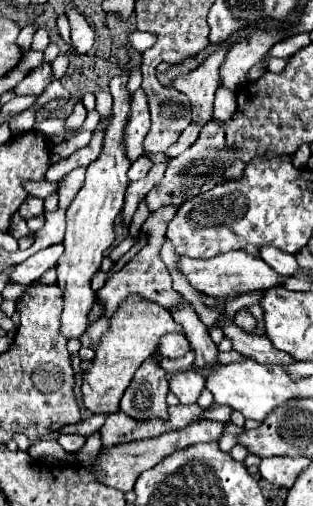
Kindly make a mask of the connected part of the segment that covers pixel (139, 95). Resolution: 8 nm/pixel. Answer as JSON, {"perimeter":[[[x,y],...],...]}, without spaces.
{"perimeter":[[[139,88],[131,102],[131,116],[125,130],[125,144],[127,144],[127,156],[131,162],[135,162],[143,154],[143,138],[149,132],[149,108],[147,108],[147,94],[143,88]]]}

